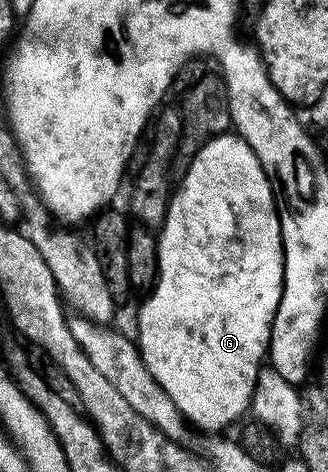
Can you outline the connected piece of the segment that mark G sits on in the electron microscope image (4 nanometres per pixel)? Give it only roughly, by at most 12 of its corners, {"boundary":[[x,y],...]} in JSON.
{"boundary":[[252,147],[193,154],[136,344],[193,428],[251,408],[286,284]]}

